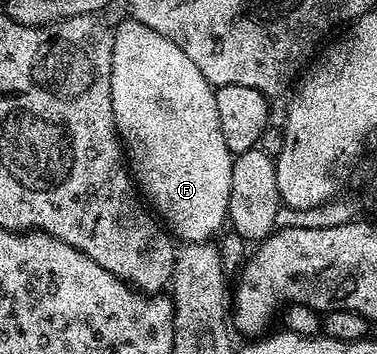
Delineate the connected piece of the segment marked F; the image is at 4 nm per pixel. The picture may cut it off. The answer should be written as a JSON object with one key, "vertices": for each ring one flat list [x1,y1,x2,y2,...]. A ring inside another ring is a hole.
{"vertices":[[126,18,112,33,111,106,117,119,118,137,131,161,136,187,178,241,190,244,212,241,227,224,234,158,234,153,227,150,227,142,223,142,223,130,219,130,214,85,203,78,199,66,175,42,163,38,163,34,155,34,151,26]]}

